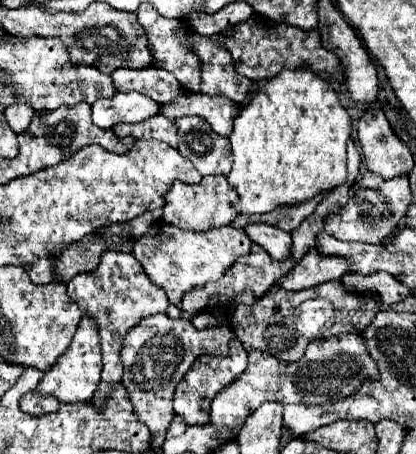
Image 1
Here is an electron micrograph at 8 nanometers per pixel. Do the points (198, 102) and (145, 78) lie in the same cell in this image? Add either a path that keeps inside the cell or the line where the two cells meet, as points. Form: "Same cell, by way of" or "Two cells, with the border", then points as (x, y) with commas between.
Two cells, with the border (160, 105), (172, 104), (174, 101), (179, 100), (180, 97), (186, 96), (187, 92)

